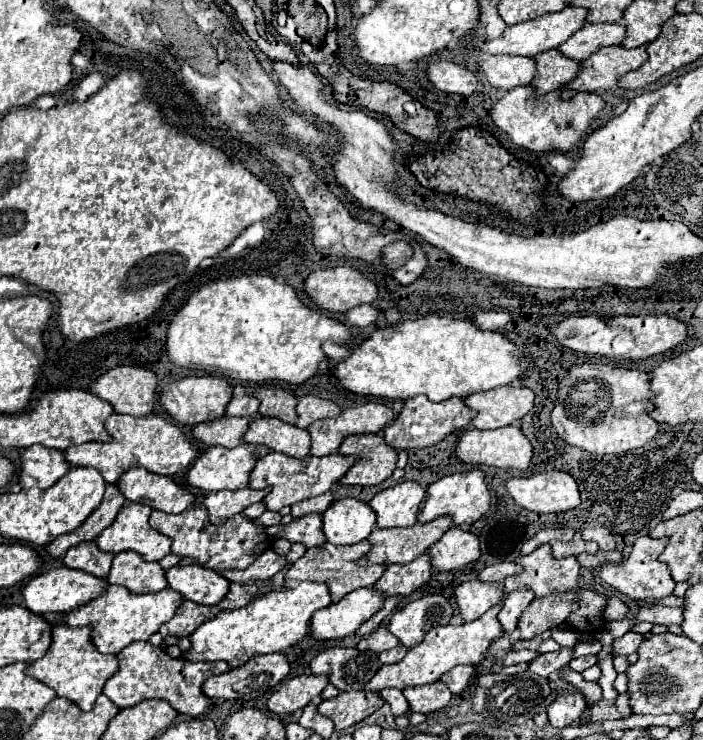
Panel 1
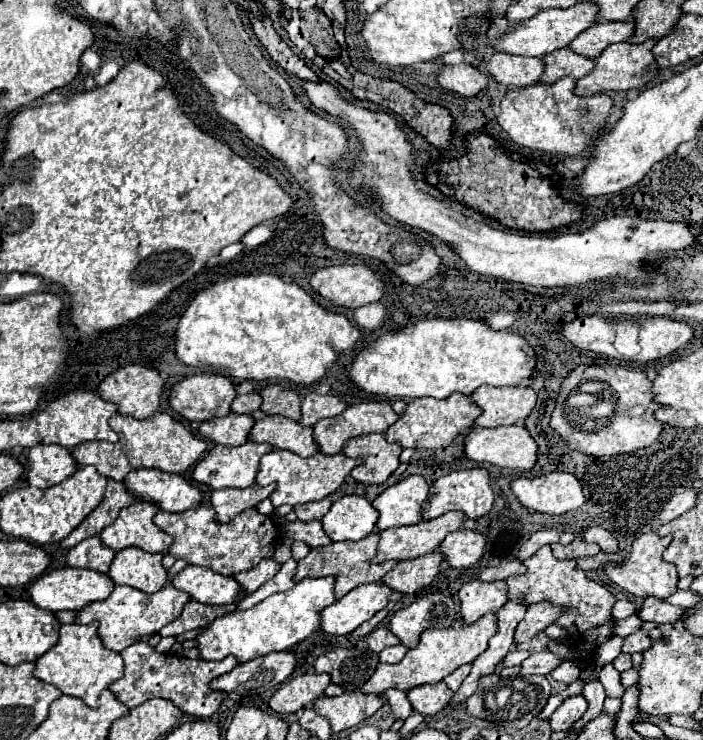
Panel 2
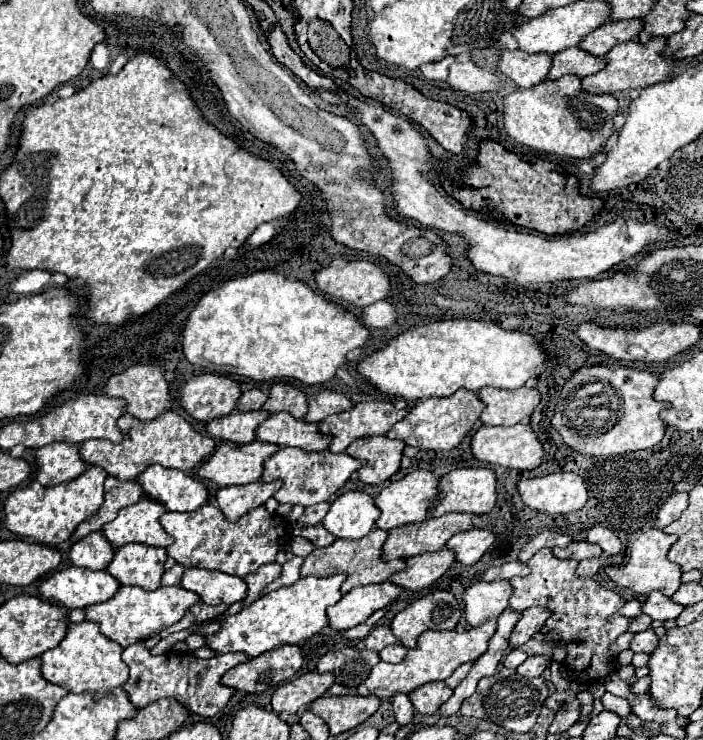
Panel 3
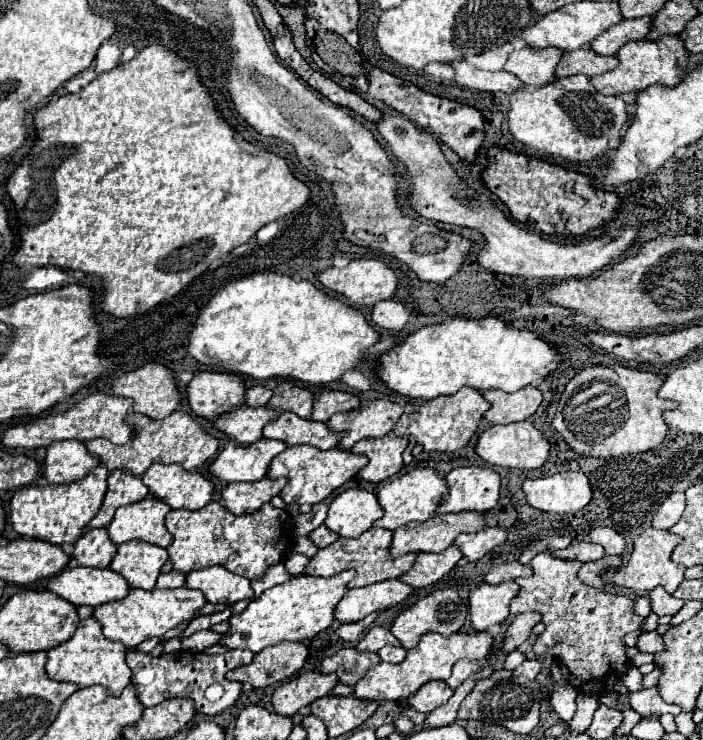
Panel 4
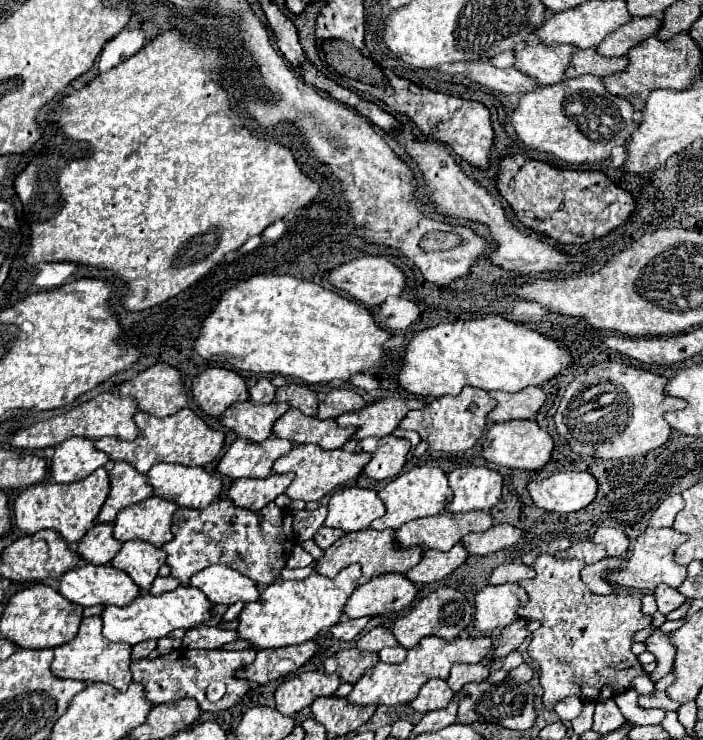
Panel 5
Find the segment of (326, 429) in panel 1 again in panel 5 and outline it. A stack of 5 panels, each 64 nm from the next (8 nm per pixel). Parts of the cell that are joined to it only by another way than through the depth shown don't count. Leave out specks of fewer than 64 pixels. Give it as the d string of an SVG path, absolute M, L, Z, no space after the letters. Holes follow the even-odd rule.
M384 398L384 400L376 400L368 406L364 406L360 410L340 414L336 418L336 424L342 428L346 428L346 426L358 428L350 440L362 440L368 436L380 438L380 436L392 434L408 410L420 410L424 406L426 404L420 402L418 398L410 398L410 400Z

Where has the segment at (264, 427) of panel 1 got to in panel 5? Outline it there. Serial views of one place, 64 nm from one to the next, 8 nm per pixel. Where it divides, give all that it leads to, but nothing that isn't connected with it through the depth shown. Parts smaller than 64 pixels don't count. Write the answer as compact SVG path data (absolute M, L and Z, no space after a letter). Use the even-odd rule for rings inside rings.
M290 408L282 414L274 426L274 436L286 438L296 444L316 444L322 450L342 448L352 436L352 428L340 428L334 420L320 420L316 416L304 416L302 412Z

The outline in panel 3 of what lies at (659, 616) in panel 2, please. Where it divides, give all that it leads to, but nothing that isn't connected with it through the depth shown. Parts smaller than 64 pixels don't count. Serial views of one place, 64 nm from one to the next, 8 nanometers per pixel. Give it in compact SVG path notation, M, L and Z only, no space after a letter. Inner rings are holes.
M660 592L648 594L648 600L646 600L644 606L642 606L642 612L644 612L644 614L648 614L652 620L660 620L660 622L678 618L678 614L680 614L682 610L684 610L684 606L674 604L668 596L664 596L664 594L660 594Z

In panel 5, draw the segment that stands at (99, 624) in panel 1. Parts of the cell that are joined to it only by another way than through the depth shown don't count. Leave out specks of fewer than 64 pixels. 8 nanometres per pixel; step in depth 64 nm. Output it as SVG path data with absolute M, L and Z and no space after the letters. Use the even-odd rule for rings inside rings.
M180 586L180 588L176 588L172 592L164 592L160 596L152 596L152 594L144 592L126 606L114 606L114 604L104 606L104 610L100 614L100 618L104 622L102 634L110 642L126 642L130 646L136 646L144 640L164 638L176 628L188 630L188 628L208 620L210 608L212 608L210 600L200 590L196 590L192 586Z

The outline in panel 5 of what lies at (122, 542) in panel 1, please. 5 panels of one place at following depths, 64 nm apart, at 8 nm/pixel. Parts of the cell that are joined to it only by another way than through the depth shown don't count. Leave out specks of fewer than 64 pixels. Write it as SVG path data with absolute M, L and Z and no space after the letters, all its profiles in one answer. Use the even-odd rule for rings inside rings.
M146 498L134 506L122 508L114 520L114 538L120 542L126 540L146 540L154 546L170 542L174 536L170 532L172 514L176 504L164 498Z

